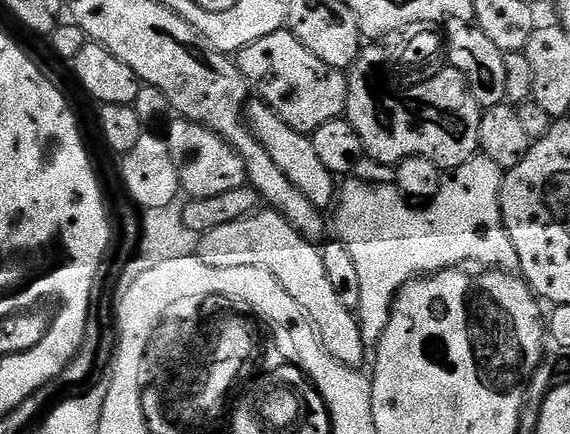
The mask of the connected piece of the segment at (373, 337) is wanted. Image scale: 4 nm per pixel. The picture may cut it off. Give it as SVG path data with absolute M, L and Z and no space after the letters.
M477 154L464 165L453 168L448 177L443 178L440 193L417 211L397 186L388 183L365 183L350 177L341 184L336 195L336 206L332 214L332 231L337 242L348 249L360 277L360 305L356 309L360 333L368 345L376 345L388 329L390 309L394 298L406 283L435 275L438 271L462 269L466 263L479 263L479 268L514 273L518 271L520 257L516 257L516 245L508 237L508 229L502 220L500 193L502 192L503 169L487 155Z

